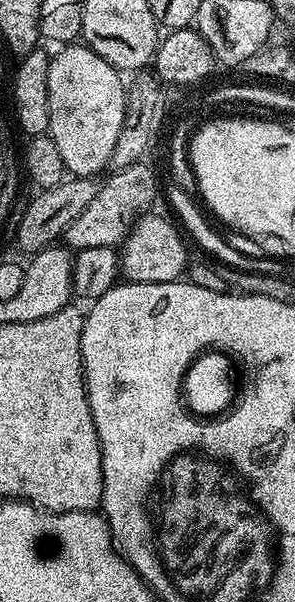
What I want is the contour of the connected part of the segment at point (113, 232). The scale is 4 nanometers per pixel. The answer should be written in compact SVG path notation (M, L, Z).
M148 163L126 164L111 171L105 177L106 181L101 181L96 198L92 198L92 202L88 202L84 214L80 214L80 218L76 218L76 222L72 222L72 226L68 226L65 232L65 243L71 249L95 248L96 246L114 248L125 241L126 237L130 235L130 229L149 209L146 207L153 202L154 195L158 192L154 172L146 164Z

